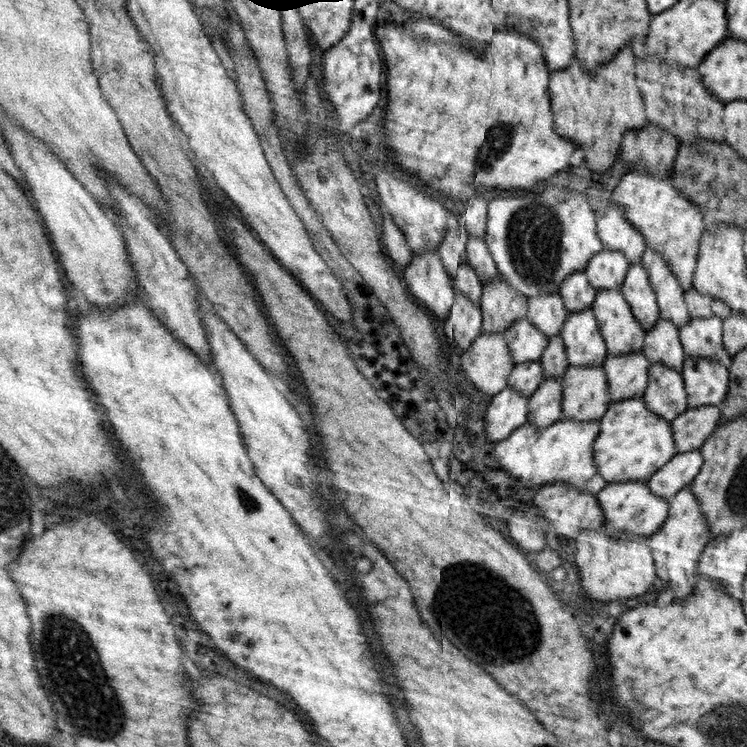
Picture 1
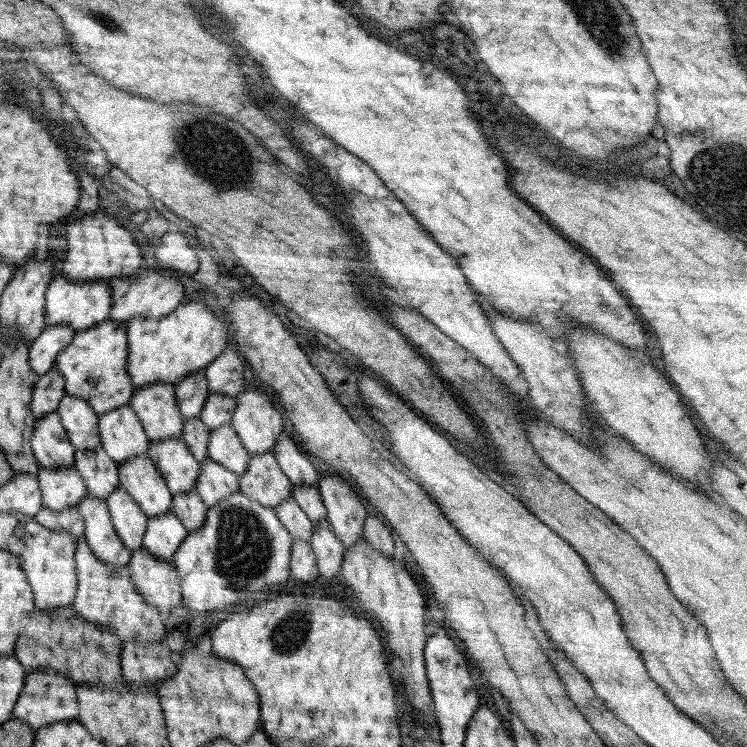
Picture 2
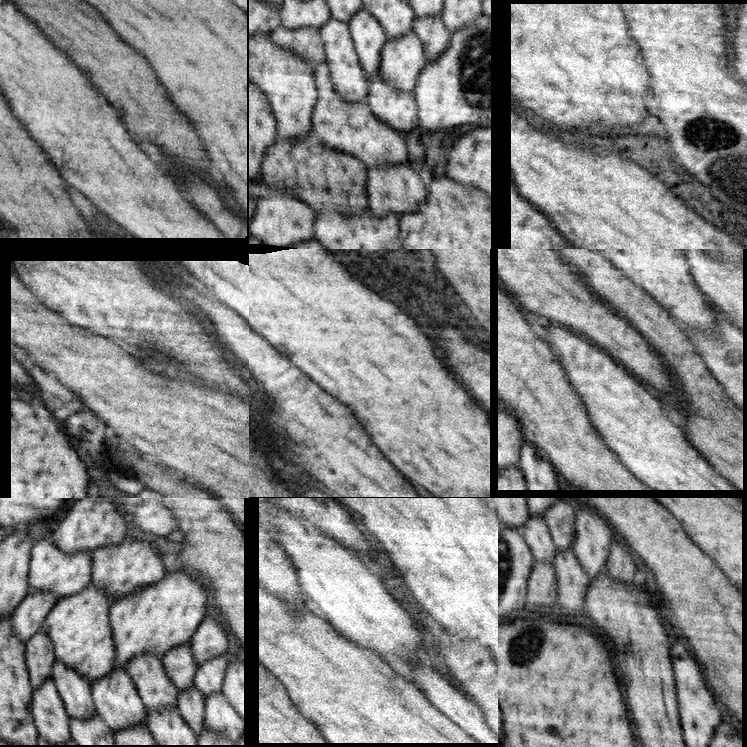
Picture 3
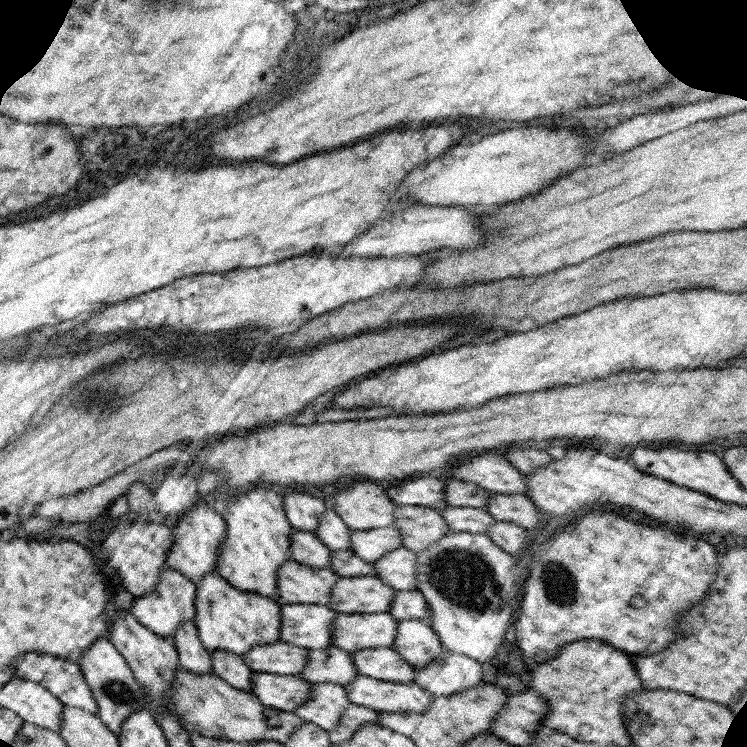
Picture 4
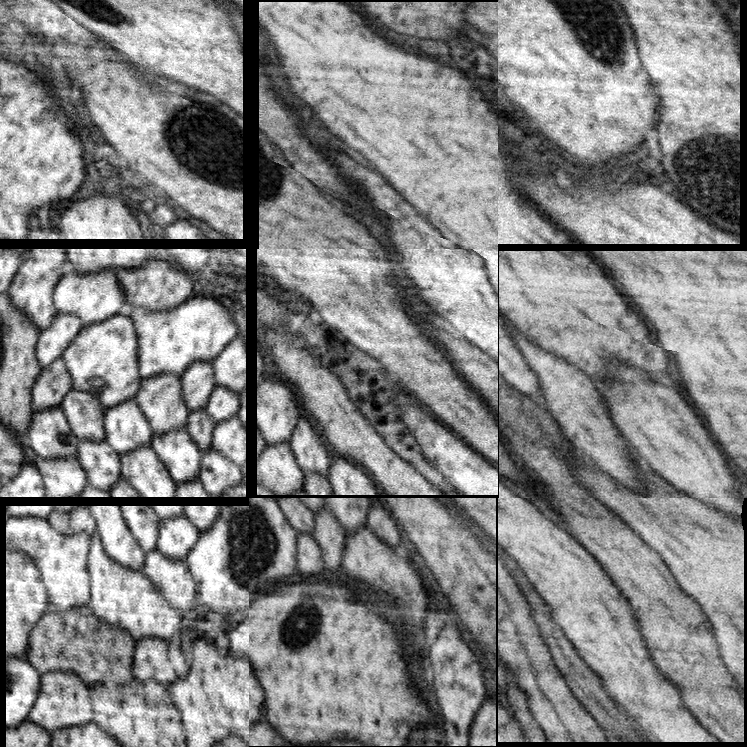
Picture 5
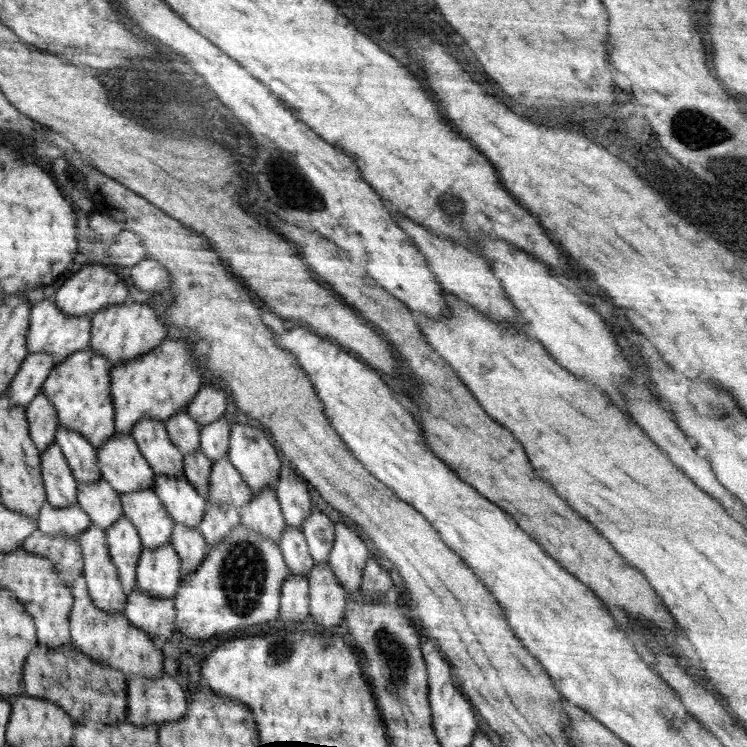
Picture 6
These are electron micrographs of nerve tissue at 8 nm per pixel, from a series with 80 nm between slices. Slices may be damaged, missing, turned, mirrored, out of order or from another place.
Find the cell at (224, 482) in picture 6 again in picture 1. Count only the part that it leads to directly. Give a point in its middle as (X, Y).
(525, 343)

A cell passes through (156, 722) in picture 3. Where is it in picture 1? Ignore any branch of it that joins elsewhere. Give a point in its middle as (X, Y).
(584, 346)

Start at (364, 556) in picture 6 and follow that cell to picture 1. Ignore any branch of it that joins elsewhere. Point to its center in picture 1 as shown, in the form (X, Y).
(429, 284)

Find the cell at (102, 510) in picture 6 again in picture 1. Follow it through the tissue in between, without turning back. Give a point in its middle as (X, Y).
(661, 344)

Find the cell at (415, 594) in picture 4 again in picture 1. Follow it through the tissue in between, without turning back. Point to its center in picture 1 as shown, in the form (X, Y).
(577, 293)

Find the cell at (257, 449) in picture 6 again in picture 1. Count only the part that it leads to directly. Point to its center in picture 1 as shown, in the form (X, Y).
(486, 362)

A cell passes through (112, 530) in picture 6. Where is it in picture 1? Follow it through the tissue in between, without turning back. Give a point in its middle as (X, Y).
(640, 298)

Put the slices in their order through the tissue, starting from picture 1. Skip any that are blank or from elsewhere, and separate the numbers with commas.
1, 5, 2, 4, 3, 6

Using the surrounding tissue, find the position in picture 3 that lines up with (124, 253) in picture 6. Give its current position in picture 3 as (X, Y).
(119, 500)

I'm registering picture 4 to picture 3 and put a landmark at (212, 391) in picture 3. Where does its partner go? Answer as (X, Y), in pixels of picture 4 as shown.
(77, 398)

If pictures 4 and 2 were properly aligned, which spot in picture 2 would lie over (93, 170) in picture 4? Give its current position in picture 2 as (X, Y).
(407, 29)

